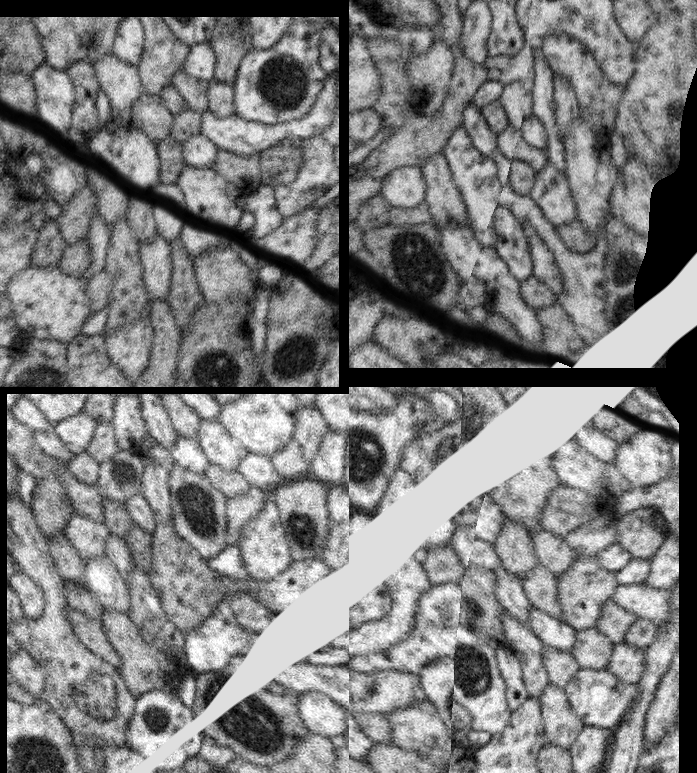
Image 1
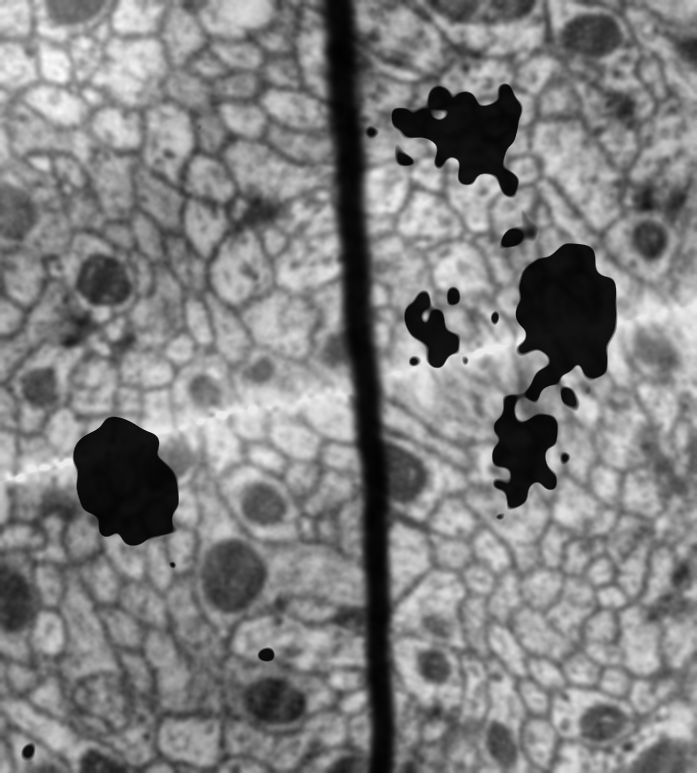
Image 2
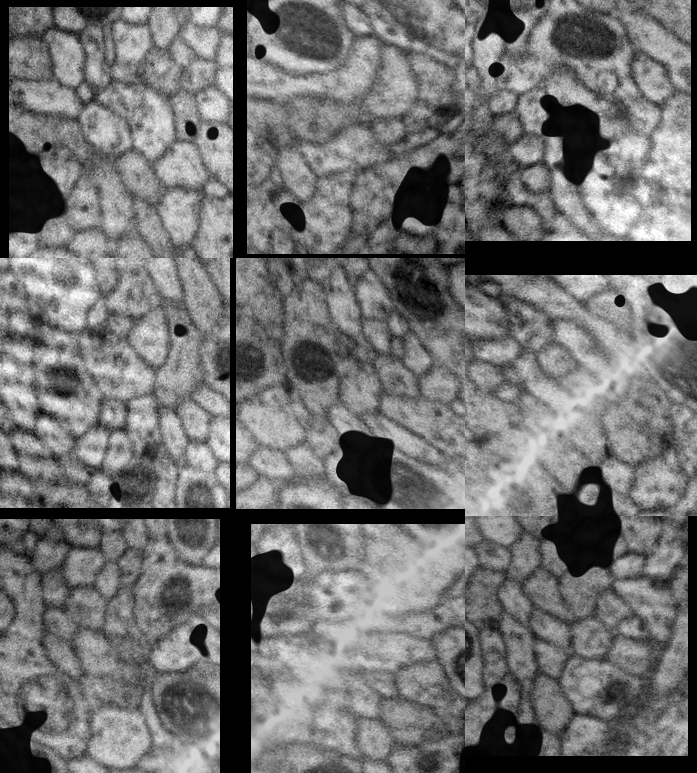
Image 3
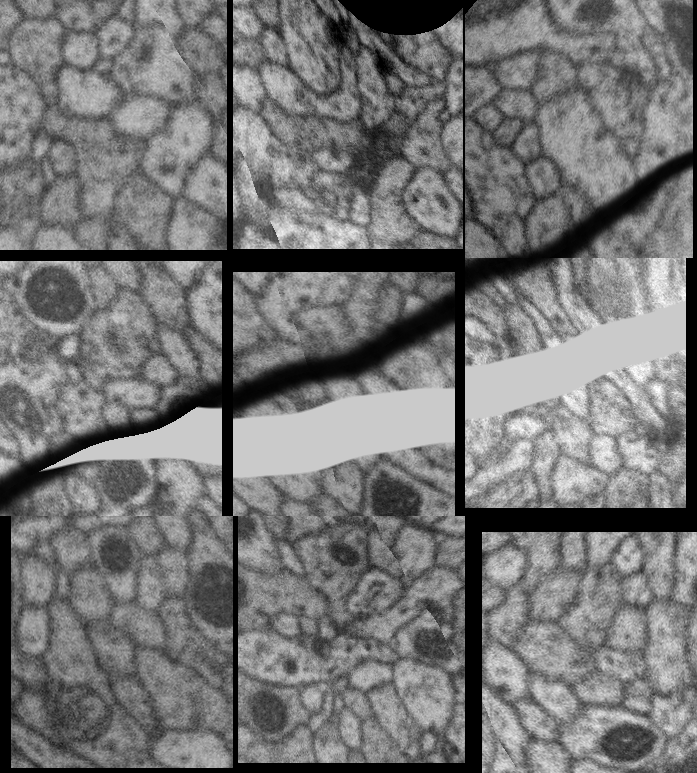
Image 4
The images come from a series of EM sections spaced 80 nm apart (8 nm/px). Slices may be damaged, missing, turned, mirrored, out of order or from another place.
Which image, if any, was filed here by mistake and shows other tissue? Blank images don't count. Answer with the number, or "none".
none

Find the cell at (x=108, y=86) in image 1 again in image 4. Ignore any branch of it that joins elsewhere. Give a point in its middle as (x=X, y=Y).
(x=162, y=63)

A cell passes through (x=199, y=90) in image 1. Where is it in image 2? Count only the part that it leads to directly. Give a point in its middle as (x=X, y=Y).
(x=240, y=55)

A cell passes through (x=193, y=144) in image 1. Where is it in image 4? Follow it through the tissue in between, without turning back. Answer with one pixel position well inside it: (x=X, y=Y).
(x=247, y=85)

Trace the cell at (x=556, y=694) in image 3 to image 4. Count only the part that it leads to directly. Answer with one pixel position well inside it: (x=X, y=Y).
(x=550, y=758)

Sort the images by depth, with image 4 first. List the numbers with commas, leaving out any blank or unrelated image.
4, 2, 3, 1

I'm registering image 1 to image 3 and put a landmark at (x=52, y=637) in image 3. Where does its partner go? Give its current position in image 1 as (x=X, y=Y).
(x=89, y=625)

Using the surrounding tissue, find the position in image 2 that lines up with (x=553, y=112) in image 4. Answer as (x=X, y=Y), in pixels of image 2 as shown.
(x=546, y=118)

